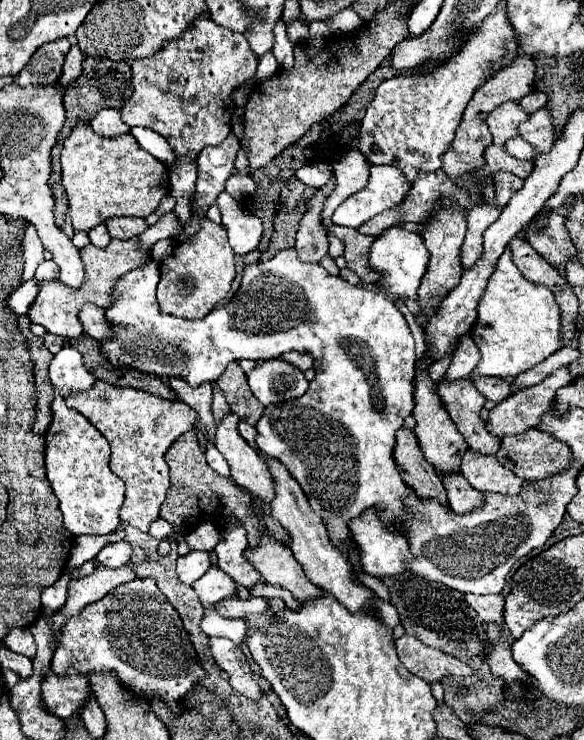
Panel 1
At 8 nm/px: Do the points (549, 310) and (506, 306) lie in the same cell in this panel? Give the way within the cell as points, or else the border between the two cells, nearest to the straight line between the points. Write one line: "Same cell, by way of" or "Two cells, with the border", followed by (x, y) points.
Same cell, by way of (527, 307)

